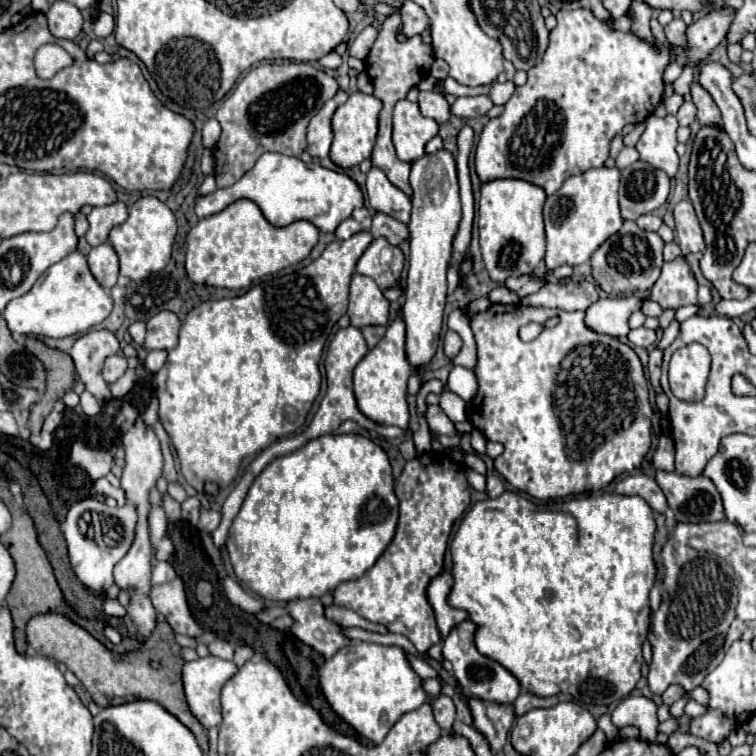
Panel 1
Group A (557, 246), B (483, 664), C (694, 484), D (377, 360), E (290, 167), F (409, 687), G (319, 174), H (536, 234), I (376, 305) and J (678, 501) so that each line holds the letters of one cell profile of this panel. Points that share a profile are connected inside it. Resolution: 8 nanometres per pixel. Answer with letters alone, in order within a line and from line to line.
A
B
C J
D
E G
F
H
I

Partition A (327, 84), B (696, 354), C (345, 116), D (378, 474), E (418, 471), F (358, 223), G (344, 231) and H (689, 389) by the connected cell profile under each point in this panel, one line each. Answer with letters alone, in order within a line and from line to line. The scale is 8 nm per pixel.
A
B H
C
D
E
F G

